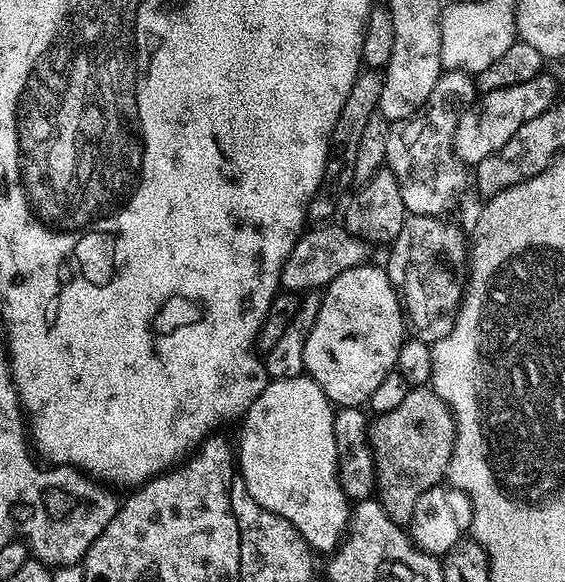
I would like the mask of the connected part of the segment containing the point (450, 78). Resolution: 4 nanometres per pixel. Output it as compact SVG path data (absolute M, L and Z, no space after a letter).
M444 70L438 84L434 84L434 92L430 92L426 104L422 104L422 108L414 112L414 116L389 125L386 136L386 166L394 172L394 176L398 176L398 188L402 188L402 204L408 214L447 215L447 210L463 196L464 189L470 186L469 167L456 155L456 129L465 110L477 97L476 79L473 75L464 70Z

